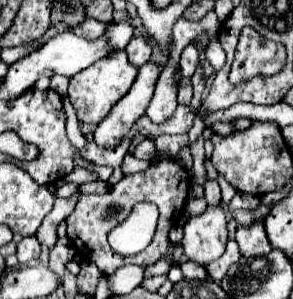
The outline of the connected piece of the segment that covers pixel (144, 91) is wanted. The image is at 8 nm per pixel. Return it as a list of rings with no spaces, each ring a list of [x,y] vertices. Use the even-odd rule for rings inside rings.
[[[152,63],[140,67],[132,89],[112,107],[112,111],[96,127],[94,143],[98,147],[112,149],[120,139],[124,139],[124,135],[134,127],[136,119],[144,115],[152,99],[158,75],[160,75],[160,67]]]

